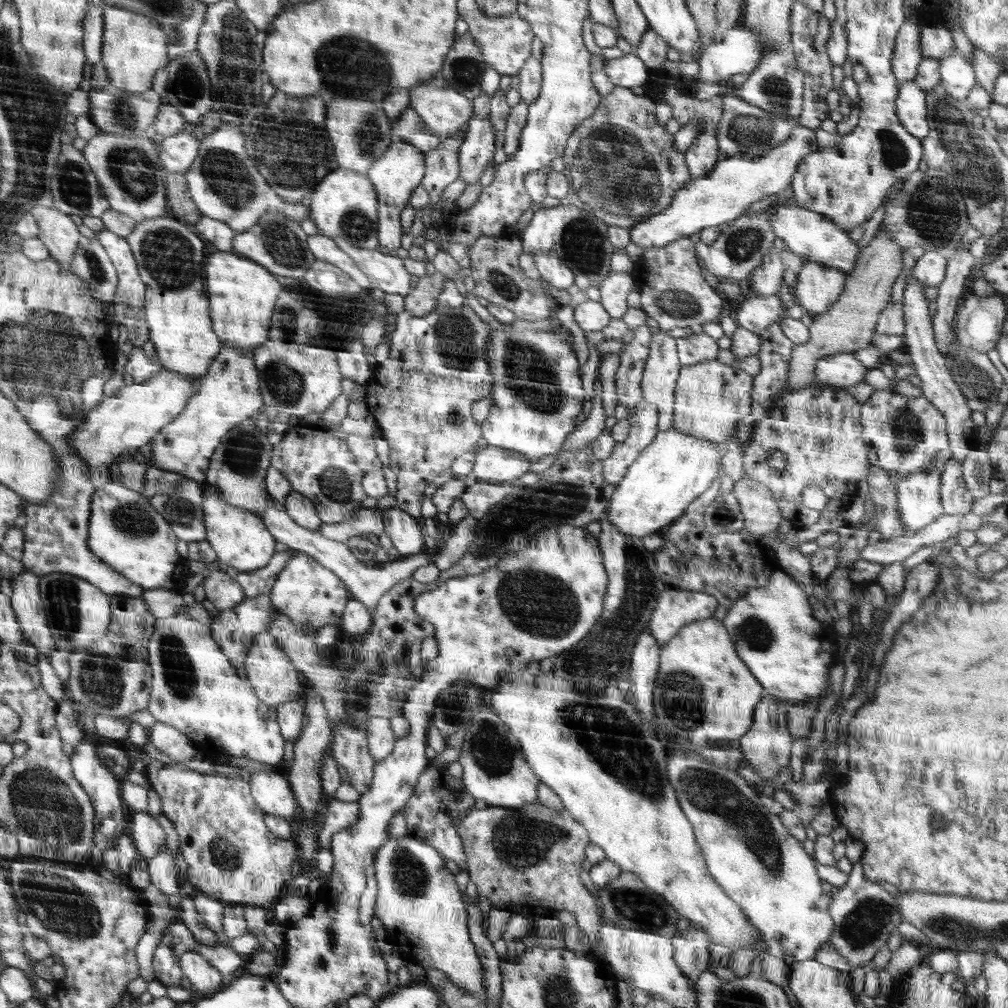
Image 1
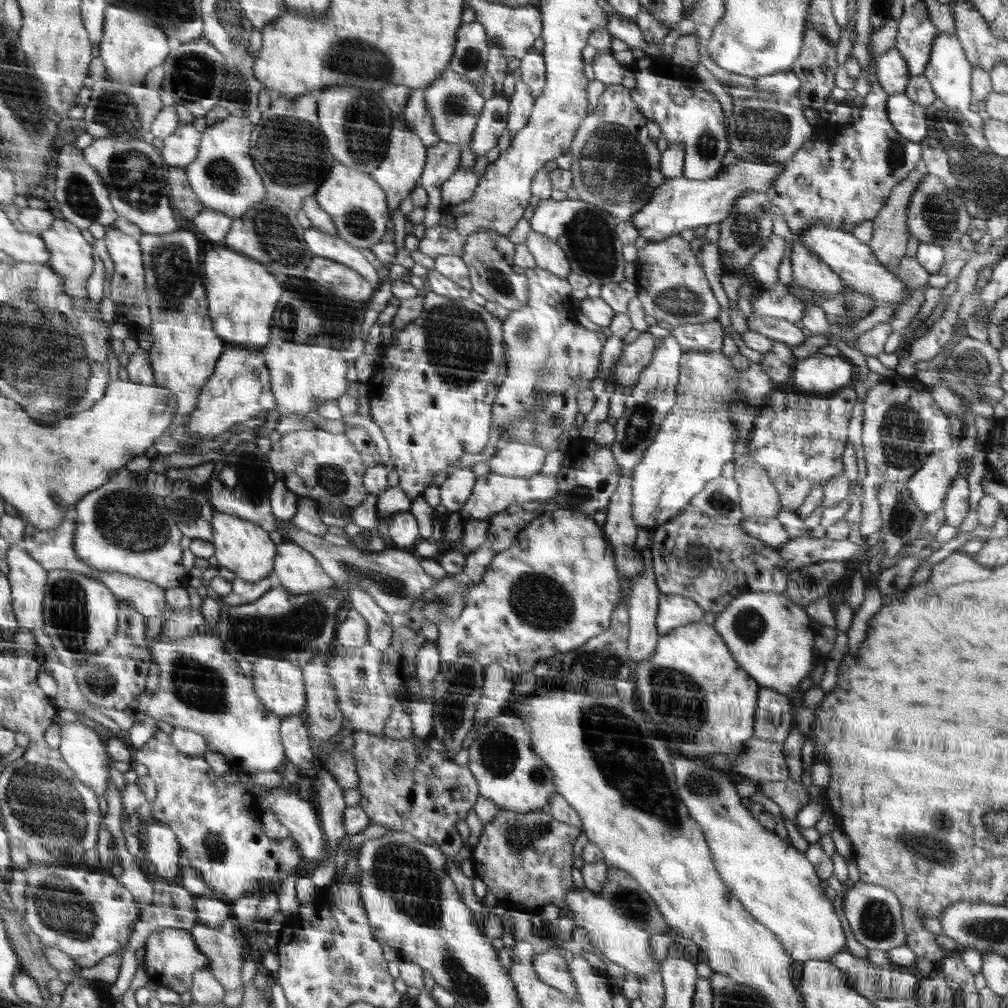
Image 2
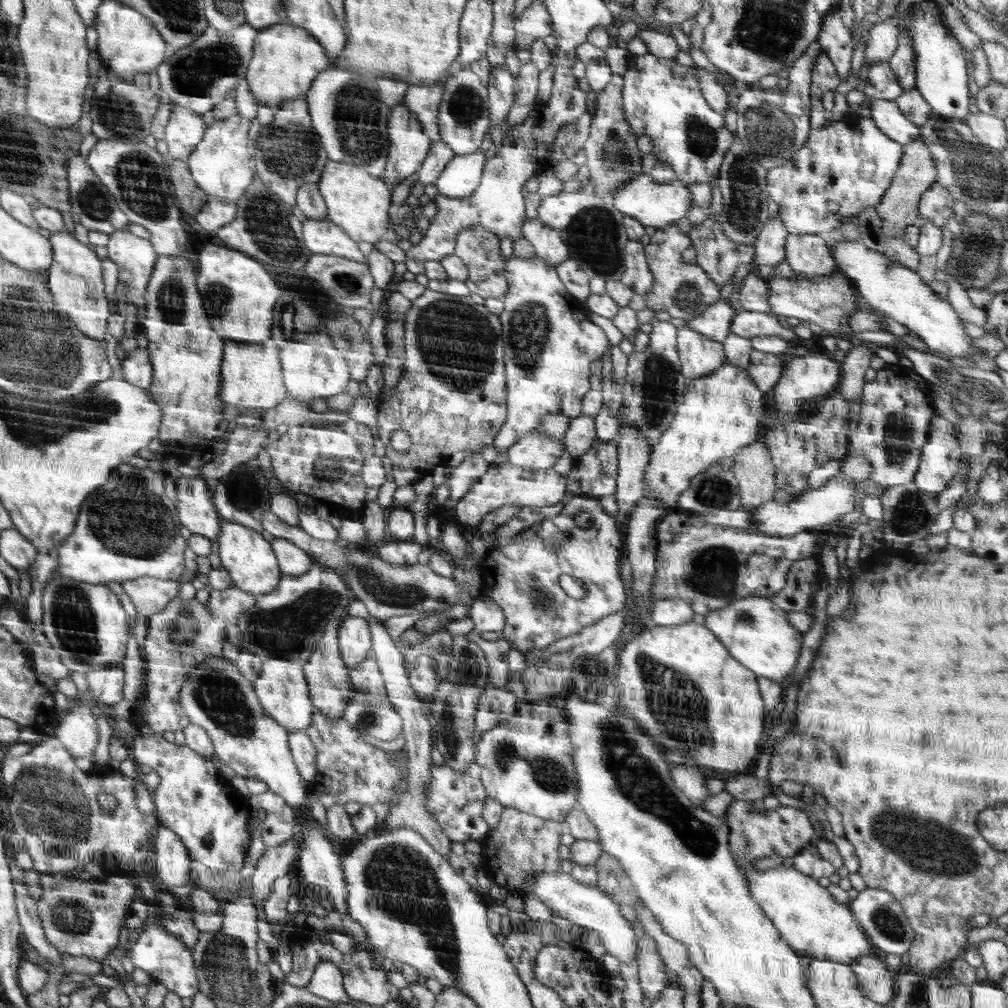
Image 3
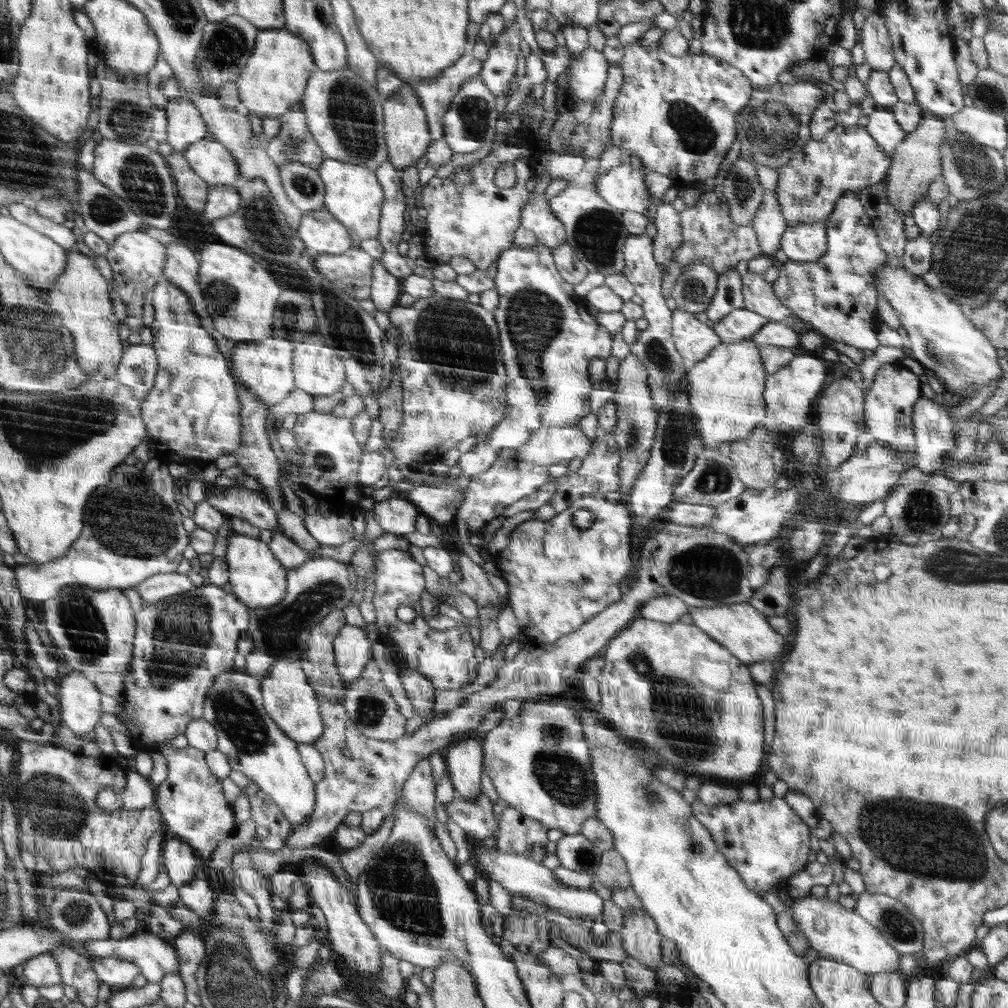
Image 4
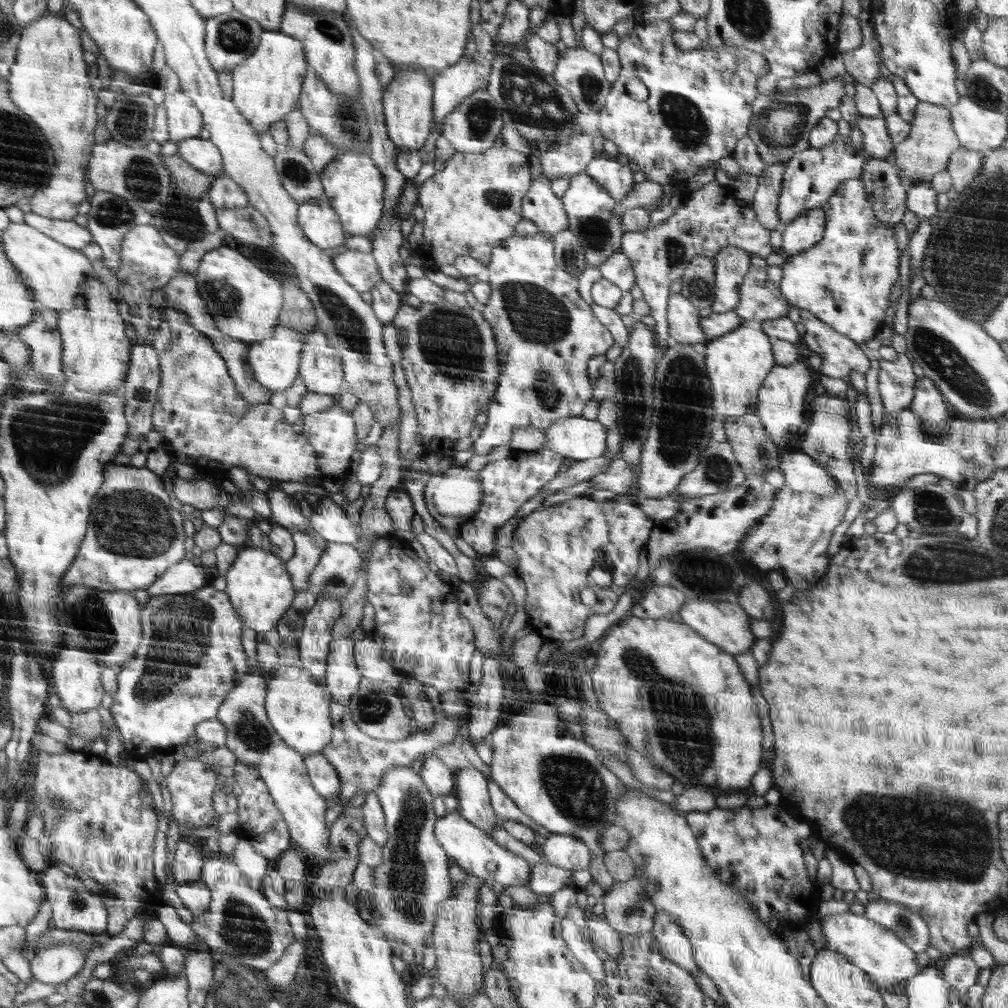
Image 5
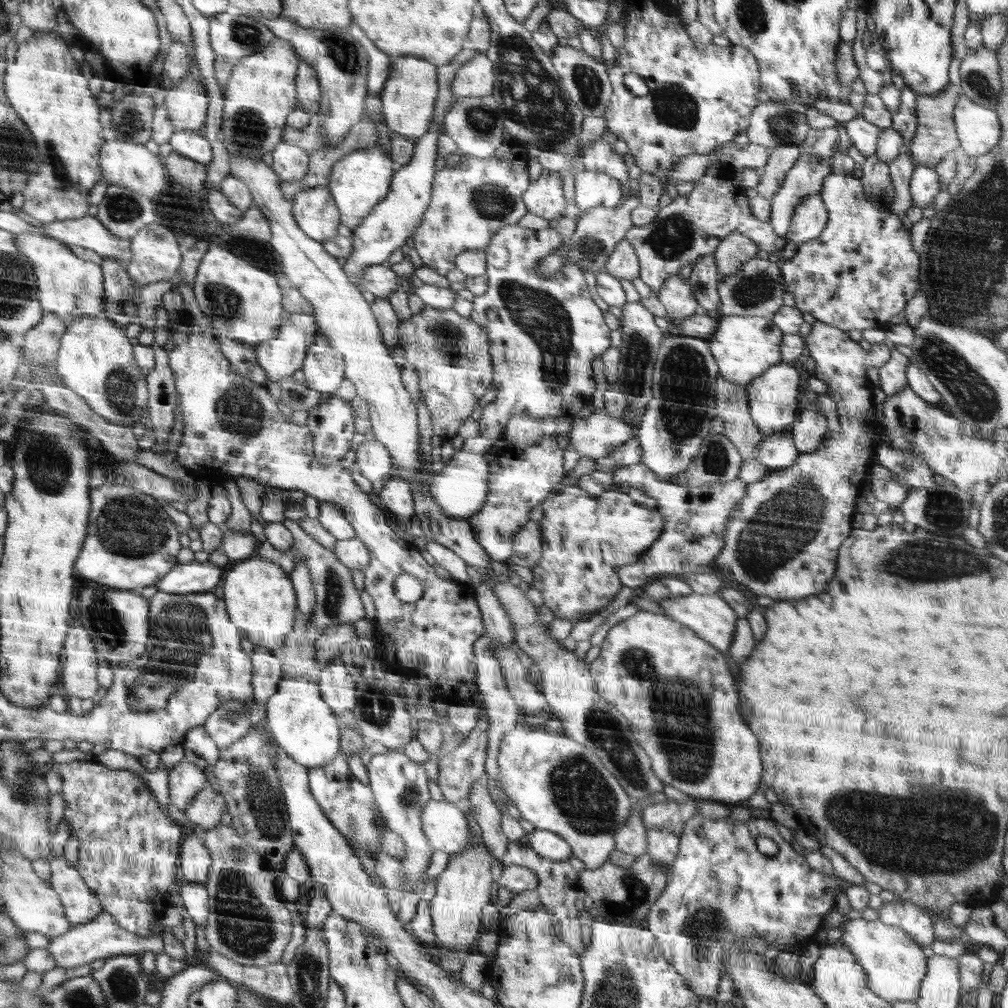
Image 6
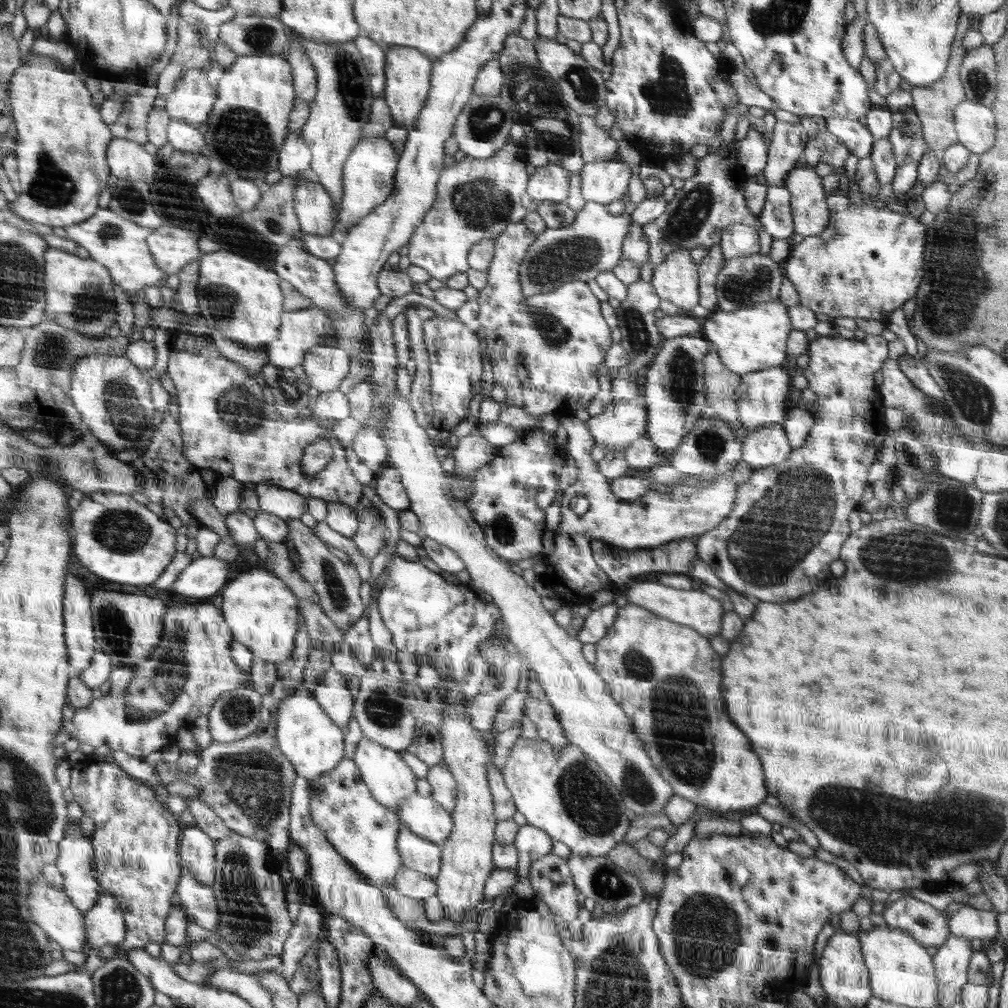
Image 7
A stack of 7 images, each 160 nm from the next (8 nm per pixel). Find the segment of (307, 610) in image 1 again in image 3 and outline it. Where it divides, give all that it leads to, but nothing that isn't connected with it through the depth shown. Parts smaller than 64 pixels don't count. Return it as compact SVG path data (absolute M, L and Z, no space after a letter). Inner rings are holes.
M276 537L273 541L277 563L282 575L300 576L314 566L315 560L289 540Z

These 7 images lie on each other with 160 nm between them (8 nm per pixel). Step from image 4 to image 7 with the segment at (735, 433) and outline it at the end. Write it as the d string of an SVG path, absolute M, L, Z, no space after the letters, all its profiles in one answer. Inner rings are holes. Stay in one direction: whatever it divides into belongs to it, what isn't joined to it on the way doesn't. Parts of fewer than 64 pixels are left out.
M778 298L735 311L718 310L707 317L702 328L701 335L709 339L725 367L742 376L781 365L787 356L787 340L793 326L787 306Z

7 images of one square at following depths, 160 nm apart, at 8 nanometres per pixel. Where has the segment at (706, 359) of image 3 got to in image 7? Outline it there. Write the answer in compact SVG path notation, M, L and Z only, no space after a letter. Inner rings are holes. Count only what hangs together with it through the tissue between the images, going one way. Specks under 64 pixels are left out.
M675 250L660 263L652 275L652 287L661 298L691 311L700 303L699 265L692 261L689 250Z

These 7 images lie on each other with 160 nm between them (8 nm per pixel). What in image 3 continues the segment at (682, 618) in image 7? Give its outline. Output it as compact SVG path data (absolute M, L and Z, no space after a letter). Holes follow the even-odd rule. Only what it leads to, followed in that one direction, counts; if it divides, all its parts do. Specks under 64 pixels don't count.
M750 595L706 614L706 627L725 643L730 656L756 676L782 682L796 666L802 648L802 632L790 626L788 613L772 604L768 596Z

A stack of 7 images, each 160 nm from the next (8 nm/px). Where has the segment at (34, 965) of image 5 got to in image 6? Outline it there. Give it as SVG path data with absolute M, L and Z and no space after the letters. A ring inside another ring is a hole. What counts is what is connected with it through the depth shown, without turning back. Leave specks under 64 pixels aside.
M104 910L94 920L74 925L69 932L52 938L46 950L51 954L55 965L54 968L64 970L74 969L84 964L92 963L97 959L108 959L118 955L136 955L139 952L152 951L155 954L162 953L165 942L161 936L142 937L136 933L122 928L117 920Z

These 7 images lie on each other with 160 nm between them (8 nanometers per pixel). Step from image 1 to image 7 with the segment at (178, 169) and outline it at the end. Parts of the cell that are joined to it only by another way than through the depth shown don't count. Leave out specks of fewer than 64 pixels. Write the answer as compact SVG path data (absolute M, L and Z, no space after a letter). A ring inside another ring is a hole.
M188 70L176 82L174 90L164 96L165 109L171 120L193 124L203 124L208 114L213 112L216 90L208 84L208 78L200 70Z

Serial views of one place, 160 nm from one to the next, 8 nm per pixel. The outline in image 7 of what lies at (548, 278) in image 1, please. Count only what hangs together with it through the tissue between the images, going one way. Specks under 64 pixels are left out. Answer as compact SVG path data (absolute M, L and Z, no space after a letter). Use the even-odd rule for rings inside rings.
M553 162L538 167L528 182L528 193L538 204L544 201L566 201L568 186L571 186L570 173Z

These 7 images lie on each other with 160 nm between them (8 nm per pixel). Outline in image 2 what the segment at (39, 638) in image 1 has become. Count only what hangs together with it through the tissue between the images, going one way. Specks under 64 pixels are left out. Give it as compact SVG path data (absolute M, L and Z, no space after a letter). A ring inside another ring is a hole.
M22 543L9 546L6 563L10 567L7 577L11 586L13 611L19 627L28 629L31 633L35 629L44 628L43 598L45 597L47 571L36 560L30 558L30 554L24 550Z

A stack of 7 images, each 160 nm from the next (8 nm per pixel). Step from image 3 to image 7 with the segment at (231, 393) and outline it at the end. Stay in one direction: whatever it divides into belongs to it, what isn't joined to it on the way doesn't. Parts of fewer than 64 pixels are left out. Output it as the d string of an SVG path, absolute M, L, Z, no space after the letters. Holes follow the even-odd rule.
M316 306L290 311L281 317L279 337L262 348L268 354L268 363L280 368L293 369L302 364L310 347L334 334L333 316Z

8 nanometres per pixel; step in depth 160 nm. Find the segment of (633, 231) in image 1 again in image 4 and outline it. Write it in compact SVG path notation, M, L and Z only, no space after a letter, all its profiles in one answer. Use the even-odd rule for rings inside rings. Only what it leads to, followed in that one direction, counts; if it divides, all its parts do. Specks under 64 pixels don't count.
M625 160L620 165L597 174L595 187L598 194L616 210L647 214L653 202L642 169L632 168Z

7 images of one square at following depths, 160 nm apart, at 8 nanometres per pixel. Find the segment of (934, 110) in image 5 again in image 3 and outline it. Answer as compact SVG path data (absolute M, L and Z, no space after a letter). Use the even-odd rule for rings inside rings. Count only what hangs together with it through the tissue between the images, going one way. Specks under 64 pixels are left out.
M921 137L916 138L912 144L904 145L902 153L904 154L902 154L899 167L894 173L894 178L876 206L883 222L883 235L886 238L902 235L907 226L917 224L922 194L935 183L937 177L935 162Z

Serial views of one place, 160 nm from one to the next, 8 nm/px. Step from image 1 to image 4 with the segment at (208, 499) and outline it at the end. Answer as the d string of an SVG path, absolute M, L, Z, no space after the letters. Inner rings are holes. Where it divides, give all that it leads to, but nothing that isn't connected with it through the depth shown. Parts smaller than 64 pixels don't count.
M232 533L228 537L224 560L228 566L229 583L233 594L251 610L259 606L266 608L278 605L285 598L288 589L288 570L264 542L254 540L249 535Z

